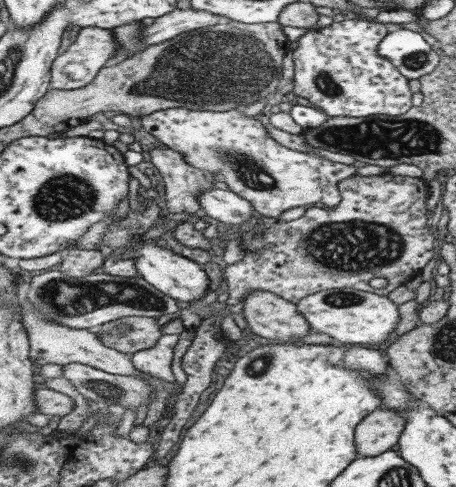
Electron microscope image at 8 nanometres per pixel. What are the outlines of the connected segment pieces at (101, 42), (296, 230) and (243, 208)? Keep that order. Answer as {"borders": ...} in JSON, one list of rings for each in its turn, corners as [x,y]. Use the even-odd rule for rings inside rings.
{"borders":[[[[81,27],[75,40],[51,63],[49,87],[69,90],[89,83],[97,71],[107,63],[107,59],[115,53],[115,49],[117,49],[117,42],[113,38],[111,29]]],[[[388,172],[375,176],[353,174],[337,182],[337,189],[340,194],[337,206],[309,207],[301,217],[288,222],[279,220],[278,217],[260,216],[256,220],[257,226],[254,224],[248,232],[243,232],[242,259],[237,263],[227,264],[223,269],[228,288],[223,299],[227,306],[239,304],[243,296],[255,290],[271,292],[293,304],[303,296],[333,288],[353,288],[387,296],[388,292],[414,277],[429,262],[436,241],[427,228],[426,215],[429,213],[426,210],[426,199],[430,191],[423,178],[394,176]],[[371,278],[385,278],[387,283],[383,288],[372,288],[369,286]]],[[[211,188],[207,192],[197,194],[197,203],[205,212],[205,216],[225,226],[245,224],[253,216],[251,203],[229,189]]]]}

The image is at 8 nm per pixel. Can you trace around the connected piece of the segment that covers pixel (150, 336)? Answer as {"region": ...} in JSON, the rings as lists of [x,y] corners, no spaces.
{"region":[[[124,317],[89,329],[106,348],[119,353],[135,353],[152,348],[162,336],[161,327],[148,317]]]}

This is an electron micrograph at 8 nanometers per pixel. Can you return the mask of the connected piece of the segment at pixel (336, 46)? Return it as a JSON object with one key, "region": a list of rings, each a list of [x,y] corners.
{"region":[[[343,19],[332,22],[325,28],[307,29],[297,39],[297,47],[291,51],[293,61],[293,88],[295,96],[305,98],[312,106],[319,106],[329,117],[347,116],[359,118],[381,114],[386,116],[400,116],[405,114],[411,106],[411,90],[407,87],[407,79],[392,66],[387,59],[377,55],[377,44],[387,34],[383,23],[364,21],[363,19]]]}

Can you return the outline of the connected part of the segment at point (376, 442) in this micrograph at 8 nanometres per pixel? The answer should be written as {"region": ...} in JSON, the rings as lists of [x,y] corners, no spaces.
{"region":[[[377,407],[354,428],[356,458],[368,458],[388,452],[403,431],[405,420],[391,408]]]}

